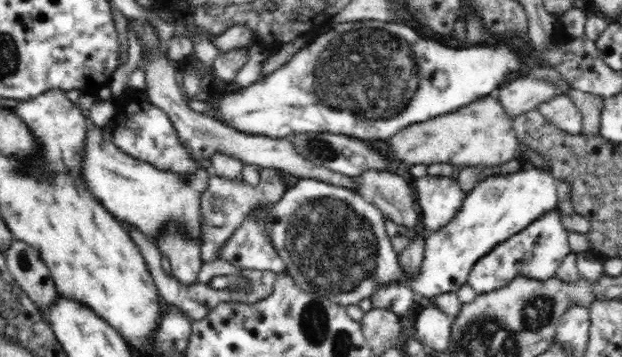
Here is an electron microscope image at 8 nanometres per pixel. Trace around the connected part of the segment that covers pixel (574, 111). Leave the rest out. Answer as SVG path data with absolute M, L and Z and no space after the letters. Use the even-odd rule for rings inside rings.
M565 94L542 102L536 110L552 124L572 135L580 135L582 114L572 99Z

